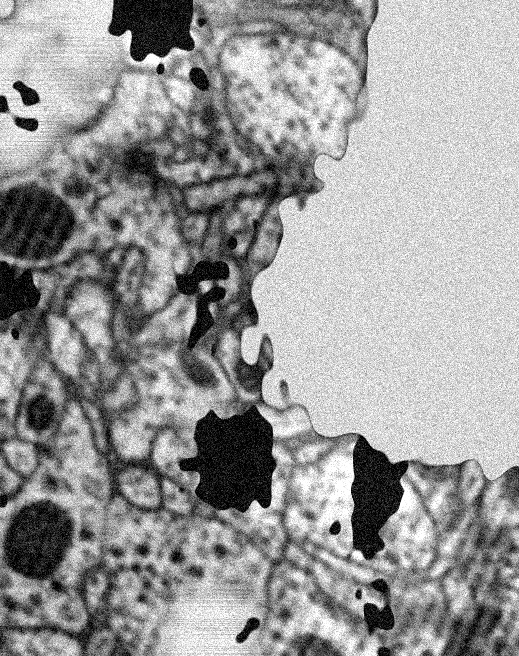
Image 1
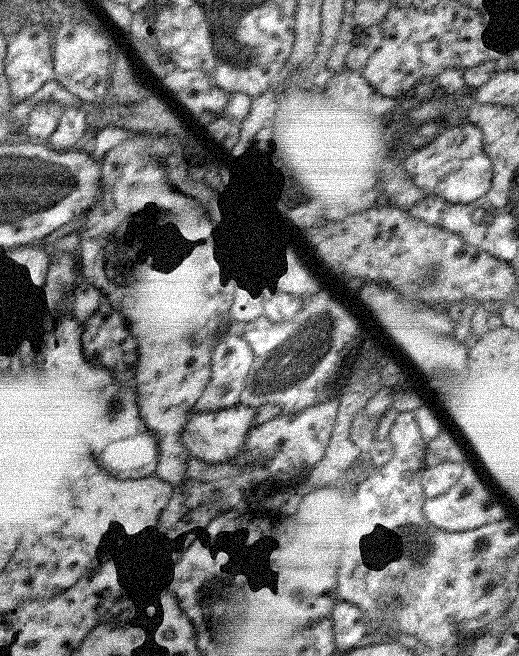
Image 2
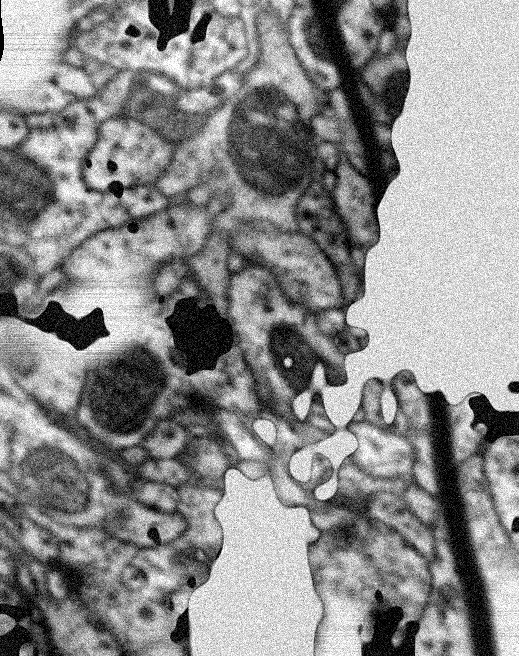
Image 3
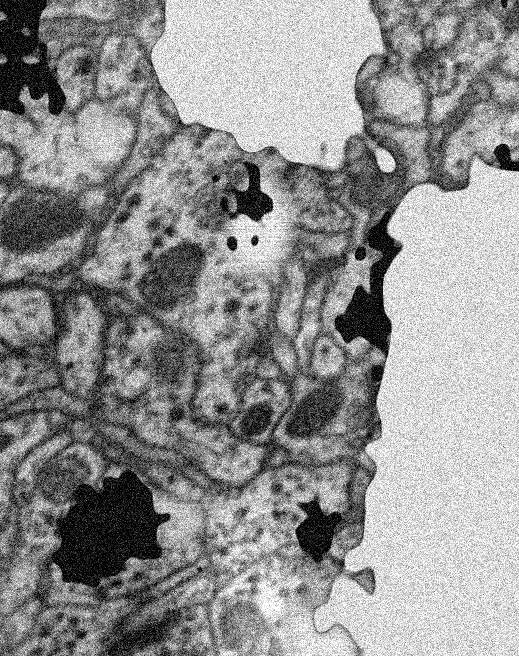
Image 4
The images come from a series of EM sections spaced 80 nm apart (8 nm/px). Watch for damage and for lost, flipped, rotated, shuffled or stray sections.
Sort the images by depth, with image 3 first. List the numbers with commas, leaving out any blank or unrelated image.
3, 2, 4, 1

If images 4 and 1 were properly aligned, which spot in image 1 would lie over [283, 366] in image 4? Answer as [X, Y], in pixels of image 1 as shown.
[229, 322]

